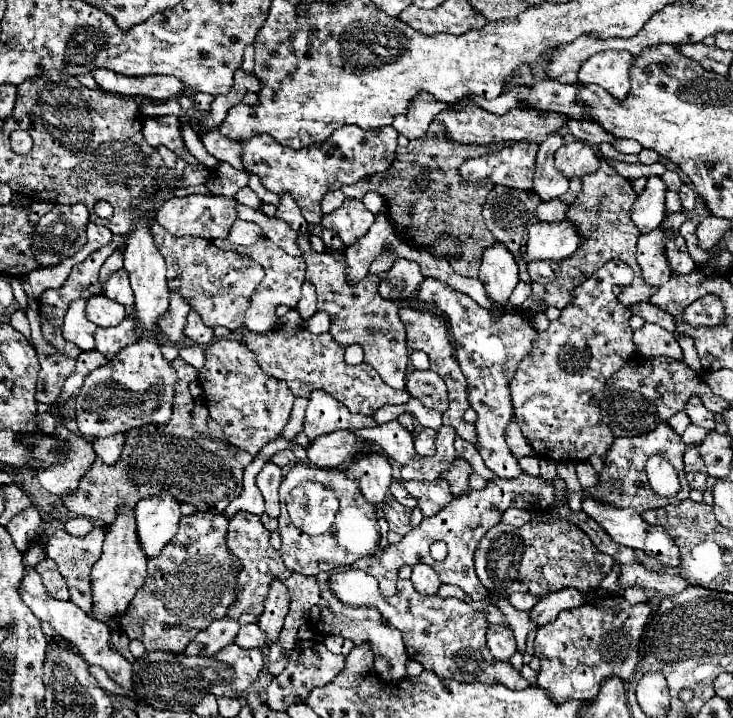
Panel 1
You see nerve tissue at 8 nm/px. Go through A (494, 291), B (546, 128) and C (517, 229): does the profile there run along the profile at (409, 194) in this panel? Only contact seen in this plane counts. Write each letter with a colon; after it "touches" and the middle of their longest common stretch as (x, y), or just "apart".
A: touches (484, 250)
B: touches (446, 134)
C: touches (484, 220)

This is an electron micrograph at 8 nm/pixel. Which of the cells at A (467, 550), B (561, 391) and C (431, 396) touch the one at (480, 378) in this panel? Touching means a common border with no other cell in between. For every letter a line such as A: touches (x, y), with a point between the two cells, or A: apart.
A: touches (509, 478)
B: touches (515, 372)
C: apart

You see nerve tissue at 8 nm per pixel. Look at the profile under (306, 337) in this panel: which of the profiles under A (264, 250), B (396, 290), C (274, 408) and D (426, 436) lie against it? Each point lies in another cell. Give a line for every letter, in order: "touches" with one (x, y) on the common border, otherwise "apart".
A: touches (262, 332)
B: apart
C: touches (264, 372)
D: apart

